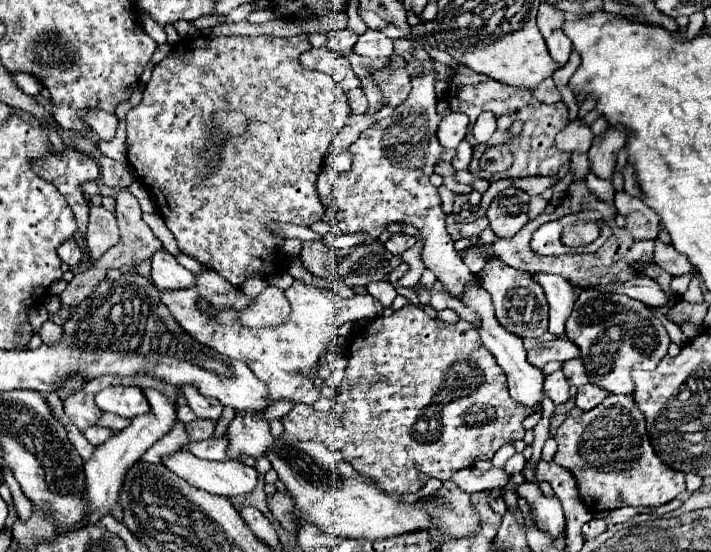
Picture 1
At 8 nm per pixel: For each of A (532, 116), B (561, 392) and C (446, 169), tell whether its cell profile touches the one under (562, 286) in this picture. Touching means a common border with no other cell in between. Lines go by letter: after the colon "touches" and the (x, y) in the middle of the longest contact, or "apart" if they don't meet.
A: apart
B: apart
C: apart

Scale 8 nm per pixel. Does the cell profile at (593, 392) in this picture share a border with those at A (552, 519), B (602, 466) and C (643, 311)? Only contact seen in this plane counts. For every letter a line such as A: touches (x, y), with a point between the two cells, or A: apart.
A: apart
B: touches (598, 404)
C: touches (600, 387)

